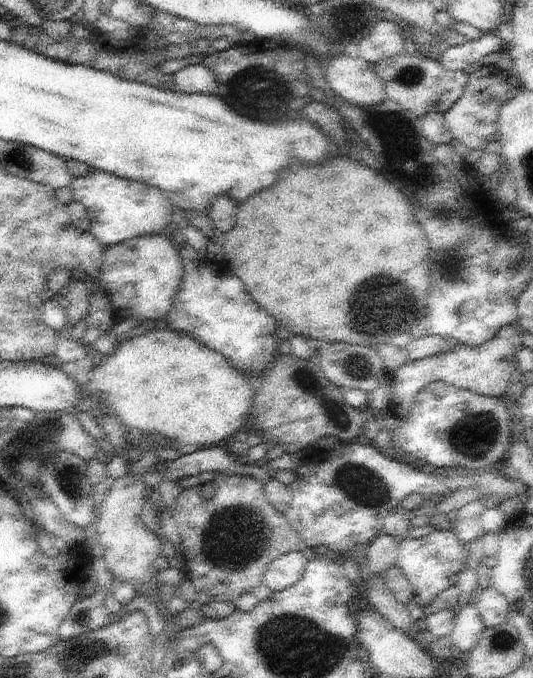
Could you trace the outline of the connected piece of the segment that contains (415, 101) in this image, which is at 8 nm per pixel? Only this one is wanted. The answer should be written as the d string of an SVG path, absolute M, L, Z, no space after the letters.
M402 53L400 56L372 63L372 68L382 78L387 98L398 102L400 106L404 106L420 118L430 112L448 112L460 100L470 81L466 71L446 70L439 60L432 60L421 54Z

